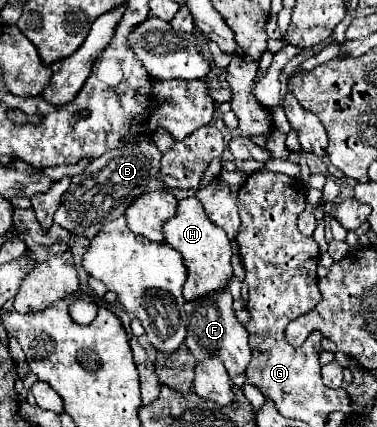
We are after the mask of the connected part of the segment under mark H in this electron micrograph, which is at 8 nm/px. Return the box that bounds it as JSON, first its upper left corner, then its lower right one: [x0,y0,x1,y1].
[164,198,232,302]

